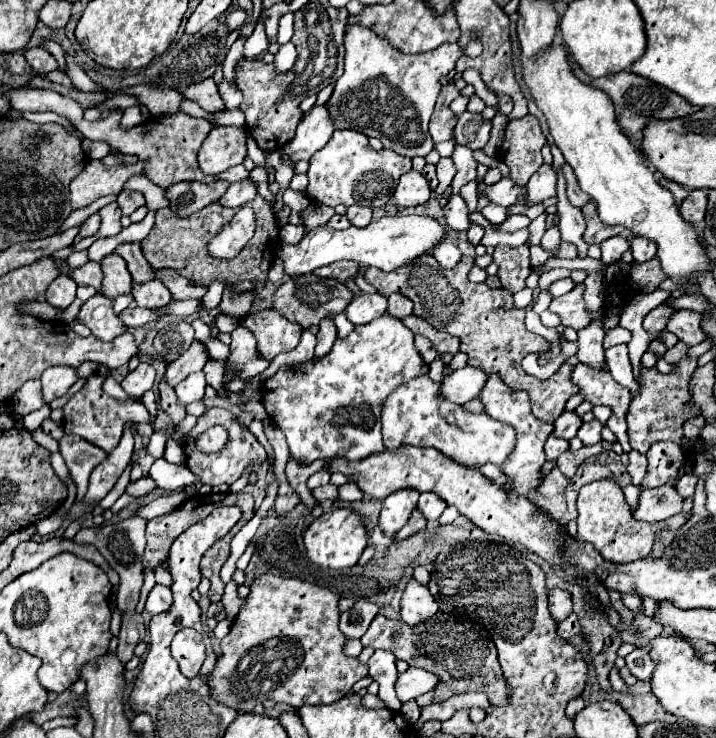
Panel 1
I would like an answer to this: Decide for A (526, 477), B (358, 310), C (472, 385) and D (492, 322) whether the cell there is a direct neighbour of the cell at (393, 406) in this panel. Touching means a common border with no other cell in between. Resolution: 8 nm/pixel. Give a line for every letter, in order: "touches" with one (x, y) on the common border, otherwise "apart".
A: touches (514, 431)
B: apart
C: touches (440, 391)
D: apart

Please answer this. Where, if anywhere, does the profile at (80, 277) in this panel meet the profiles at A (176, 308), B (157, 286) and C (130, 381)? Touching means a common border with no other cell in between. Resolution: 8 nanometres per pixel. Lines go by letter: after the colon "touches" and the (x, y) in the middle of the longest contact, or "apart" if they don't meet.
A: apart
B: apart
C: apart

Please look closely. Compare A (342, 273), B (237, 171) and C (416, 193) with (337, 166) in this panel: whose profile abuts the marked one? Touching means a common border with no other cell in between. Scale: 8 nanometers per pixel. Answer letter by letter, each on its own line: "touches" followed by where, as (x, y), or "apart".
A: apart
B: apart
C: touches (397, 183)

